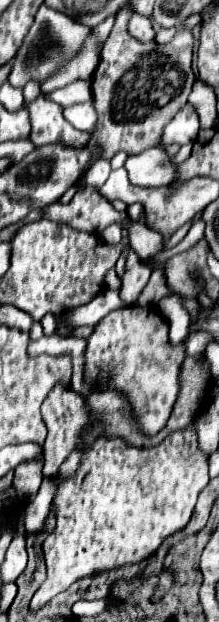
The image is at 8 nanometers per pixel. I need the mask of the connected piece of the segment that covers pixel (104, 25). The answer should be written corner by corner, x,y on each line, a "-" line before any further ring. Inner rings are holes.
109,17
109,19
101,21
99,25
95,25
93,31
89,33
89,39
83,43
83,49
71,61
63,63
57,73
53,73
49,79
43,81
41,89
45,93
51,93
59,87
65,87
67,83
77,81
77,79
91,79
91,75
93,75
93,71
97,69
97,63
99,63
101,47
107,41
109,31
113,27
113,19
115,17

